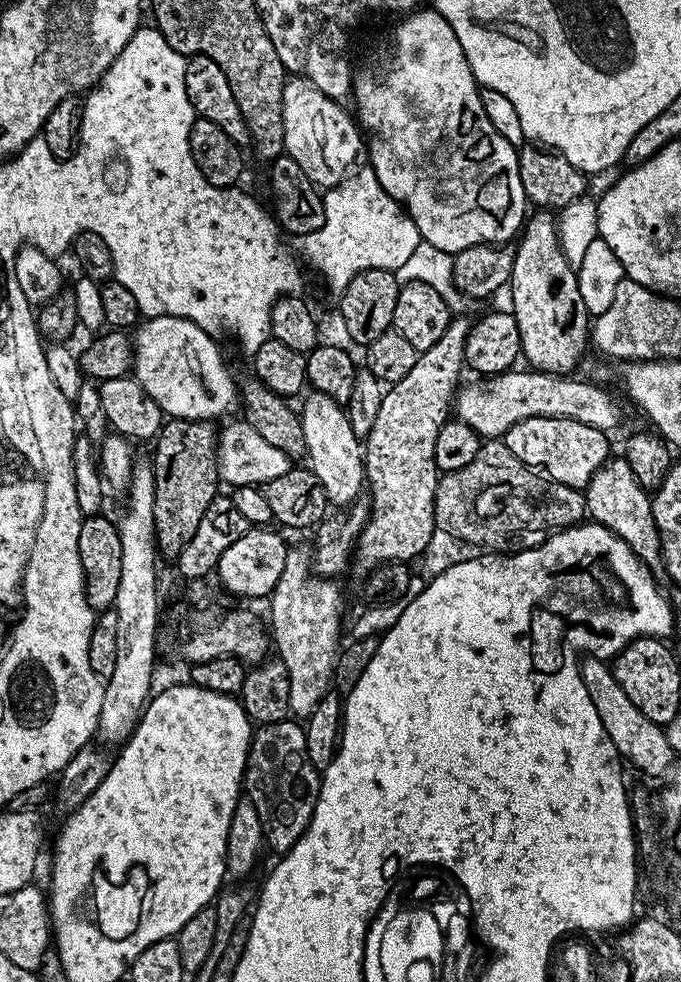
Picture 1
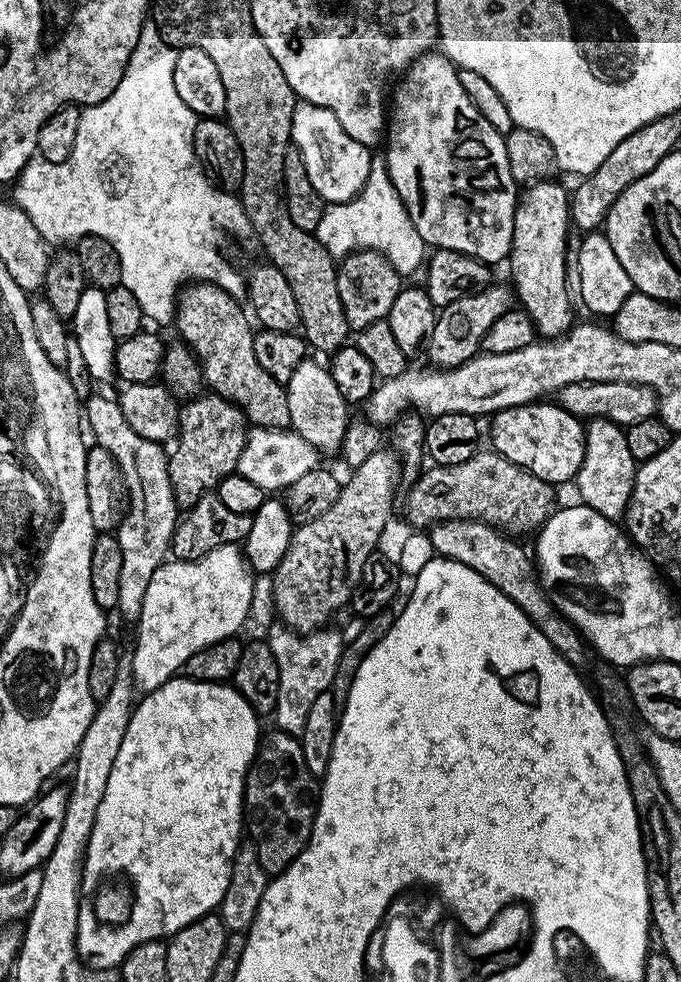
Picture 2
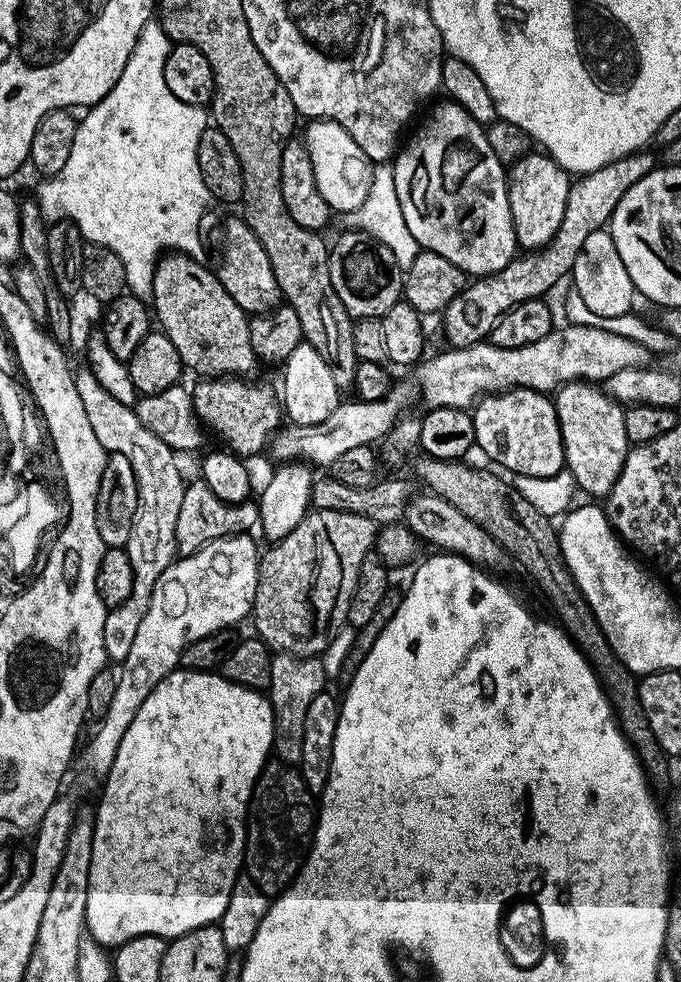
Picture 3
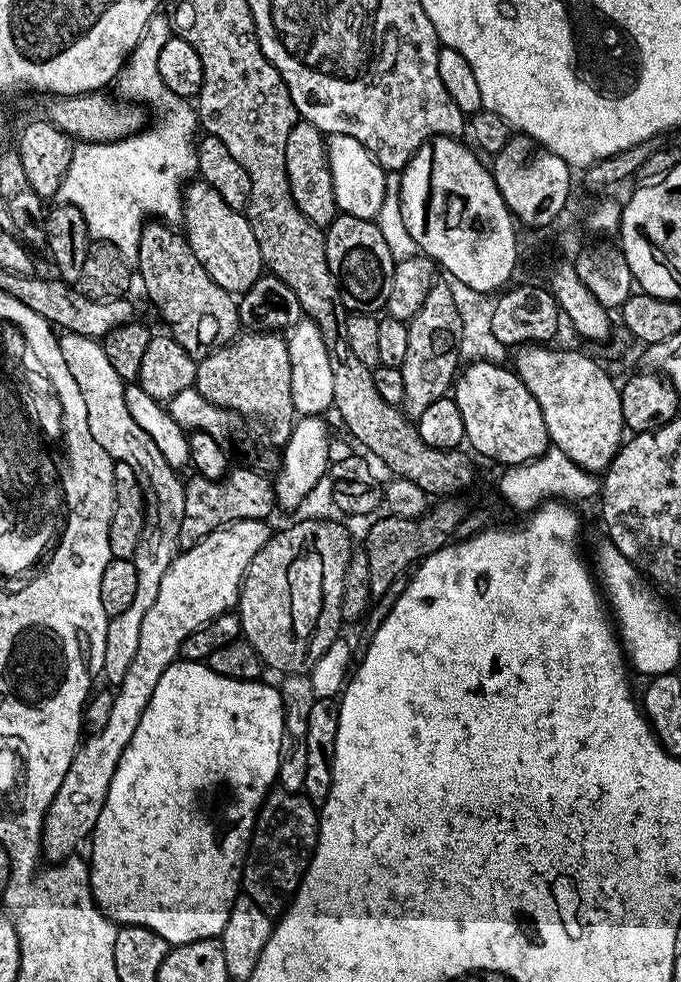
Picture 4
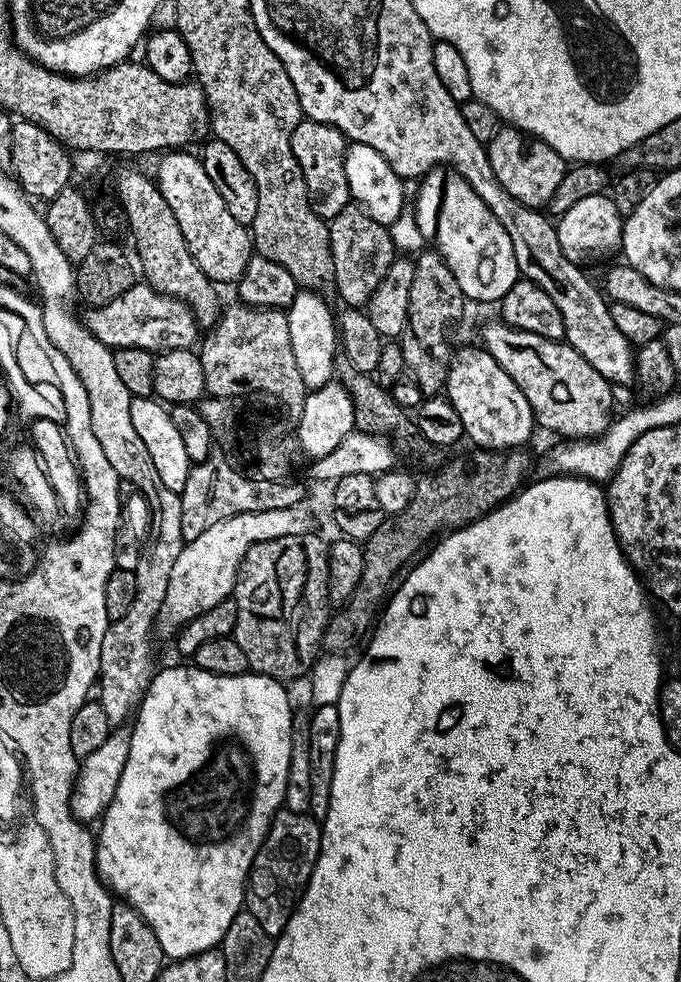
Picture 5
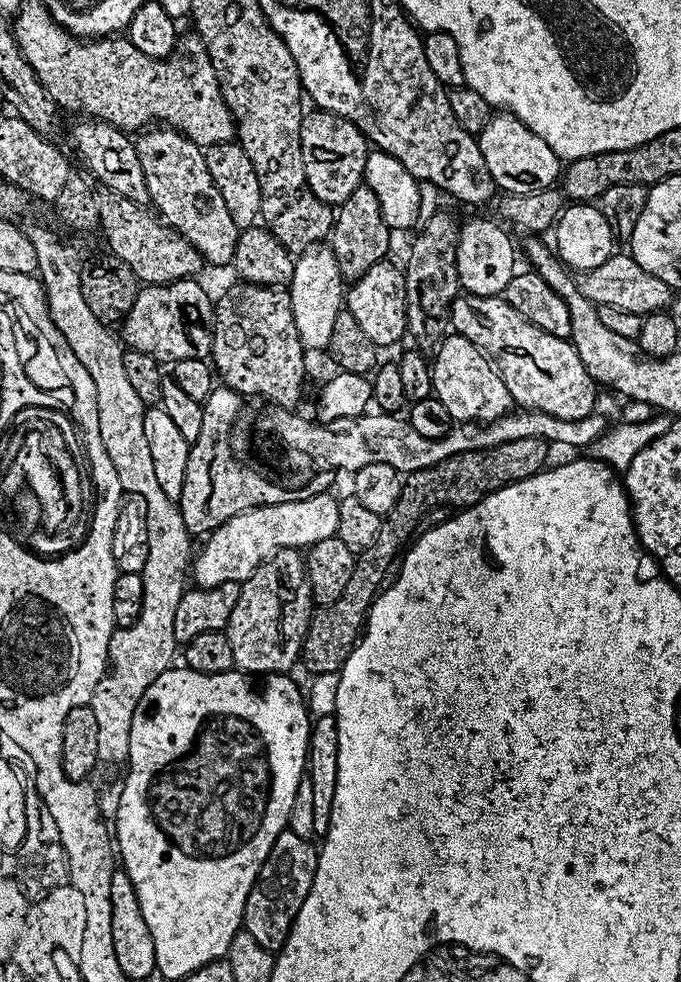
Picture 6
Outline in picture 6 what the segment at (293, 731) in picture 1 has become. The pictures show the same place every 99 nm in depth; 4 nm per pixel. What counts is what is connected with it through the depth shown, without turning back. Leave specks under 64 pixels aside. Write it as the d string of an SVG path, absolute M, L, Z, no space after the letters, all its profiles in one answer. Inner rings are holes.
M287 830L282 834L278 834L278 838L274 842L274 846L270 850L270 854L250 890L250 894L246 898L244 919L242 921L243 931L248 932L250 938L255 938L258 941L258 946L262 946L267 952L279 953L288 940L290 930L298 918L298 910L302 910L302 902L306 902L306 894L310 894L312 889L314 874L319 861L318 848L312 840L298 838L298 834Z

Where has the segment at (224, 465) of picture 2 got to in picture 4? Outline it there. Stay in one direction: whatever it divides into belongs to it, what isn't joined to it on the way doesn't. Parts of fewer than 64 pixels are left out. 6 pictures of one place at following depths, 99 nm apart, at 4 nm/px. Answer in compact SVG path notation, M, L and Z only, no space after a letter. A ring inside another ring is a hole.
M249 331L237 335L232 343L197 363L194 387L214 406L230 408L249 421L265 420L276 446L284 445L290 438L298 413L290 392L290 354L283 335Z

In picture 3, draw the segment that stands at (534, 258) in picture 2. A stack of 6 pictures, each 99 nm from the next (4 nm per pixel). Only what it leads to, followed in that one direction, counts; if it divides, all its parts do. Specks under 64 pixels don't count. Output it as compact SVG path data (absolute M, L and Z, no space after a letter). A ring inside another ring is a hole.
M529 150L525 156L512 163L506 172L508 201L512 211L512 225L516 243L524 250L539 250L552 241L562 226L562 214L566 210L569 173L551 156L540 150Z

